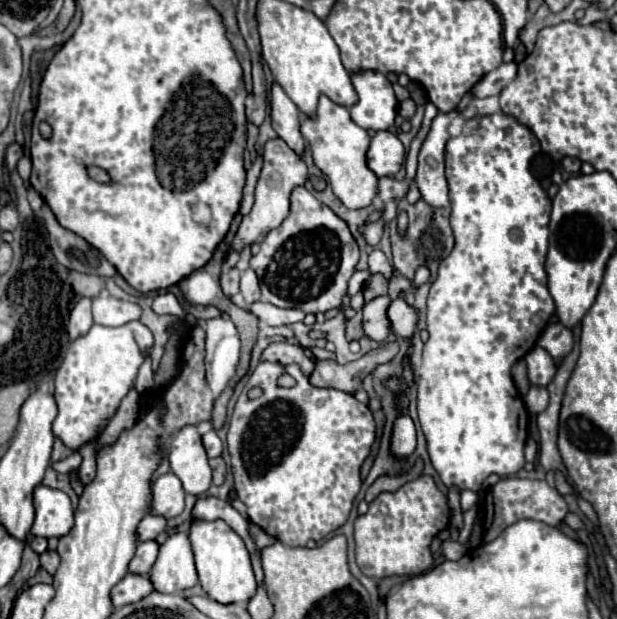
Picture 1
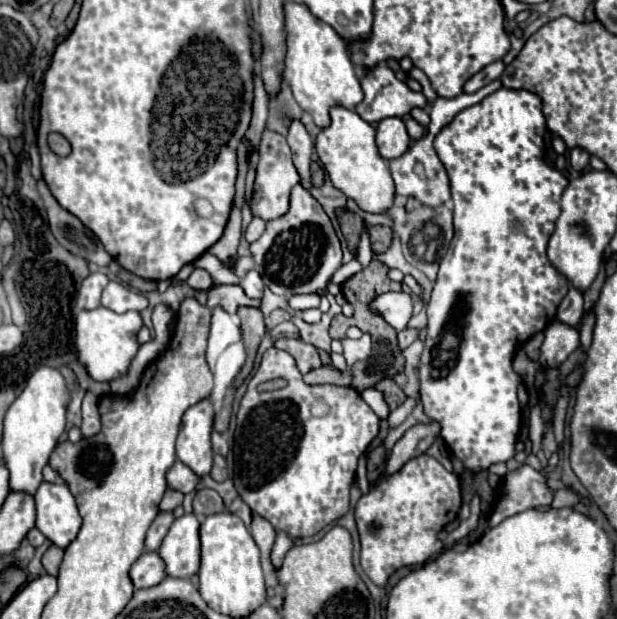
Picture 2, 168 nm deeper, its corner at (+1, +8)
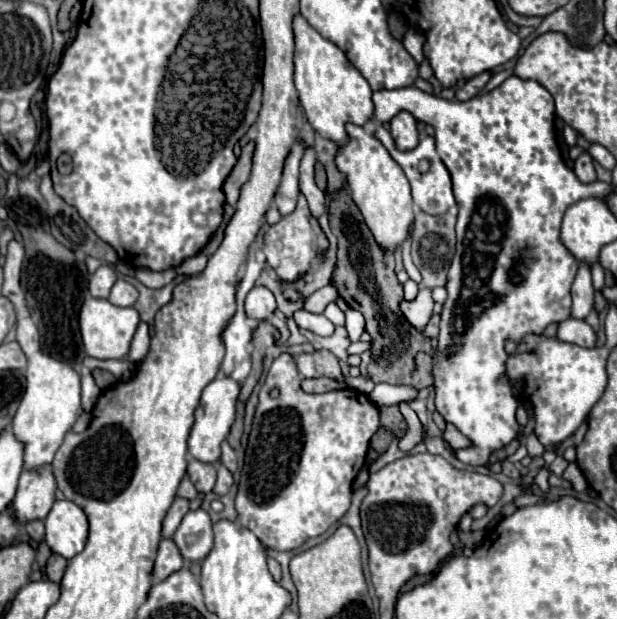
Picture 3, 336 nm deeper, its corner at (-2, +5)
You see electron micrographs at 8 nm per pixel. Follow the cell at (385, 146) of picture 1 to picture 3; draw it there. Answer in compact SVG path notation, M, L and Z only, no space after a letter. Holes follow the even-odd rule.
M400 111L392 121L390 121L390 131L396 139L398 149L414 149L418 145L418 129L416 129L416 119L408 111Z

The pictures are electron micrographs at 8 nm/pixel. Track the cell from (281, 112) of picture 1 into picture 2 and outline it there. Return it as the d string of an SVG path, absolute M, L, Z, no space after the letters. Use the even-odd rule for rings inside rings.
M291 120L289 132L287 132L287 142L289 142L291 152L293 152L293 164L297 166L299 174L301 174L301 184L305 188L311 188L309 162L311 162L311 152L313 152L313 140L307 134L301 120Z

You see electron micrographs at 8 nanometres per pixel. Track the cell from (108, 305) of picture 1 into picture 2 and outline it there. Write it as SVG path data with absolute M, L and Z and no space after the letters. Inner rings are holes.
M109 282L103 290L103 296L101 296L101 306L117 312L117 314L123 314L123 312L129 312L129 310L145 310L147 308L147 298L141 294L141 292L135 292L135 290L129 290L125 288L121 282Z

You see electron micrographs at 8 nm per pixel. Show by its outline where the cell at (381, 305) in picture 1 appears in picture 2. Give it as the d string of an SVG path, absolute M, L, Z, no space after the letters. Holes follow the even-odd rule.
M383 292L375 296L375 300L369 306L373 314L379 314L397 332L407 326L413 312L411 294L405 292Z

